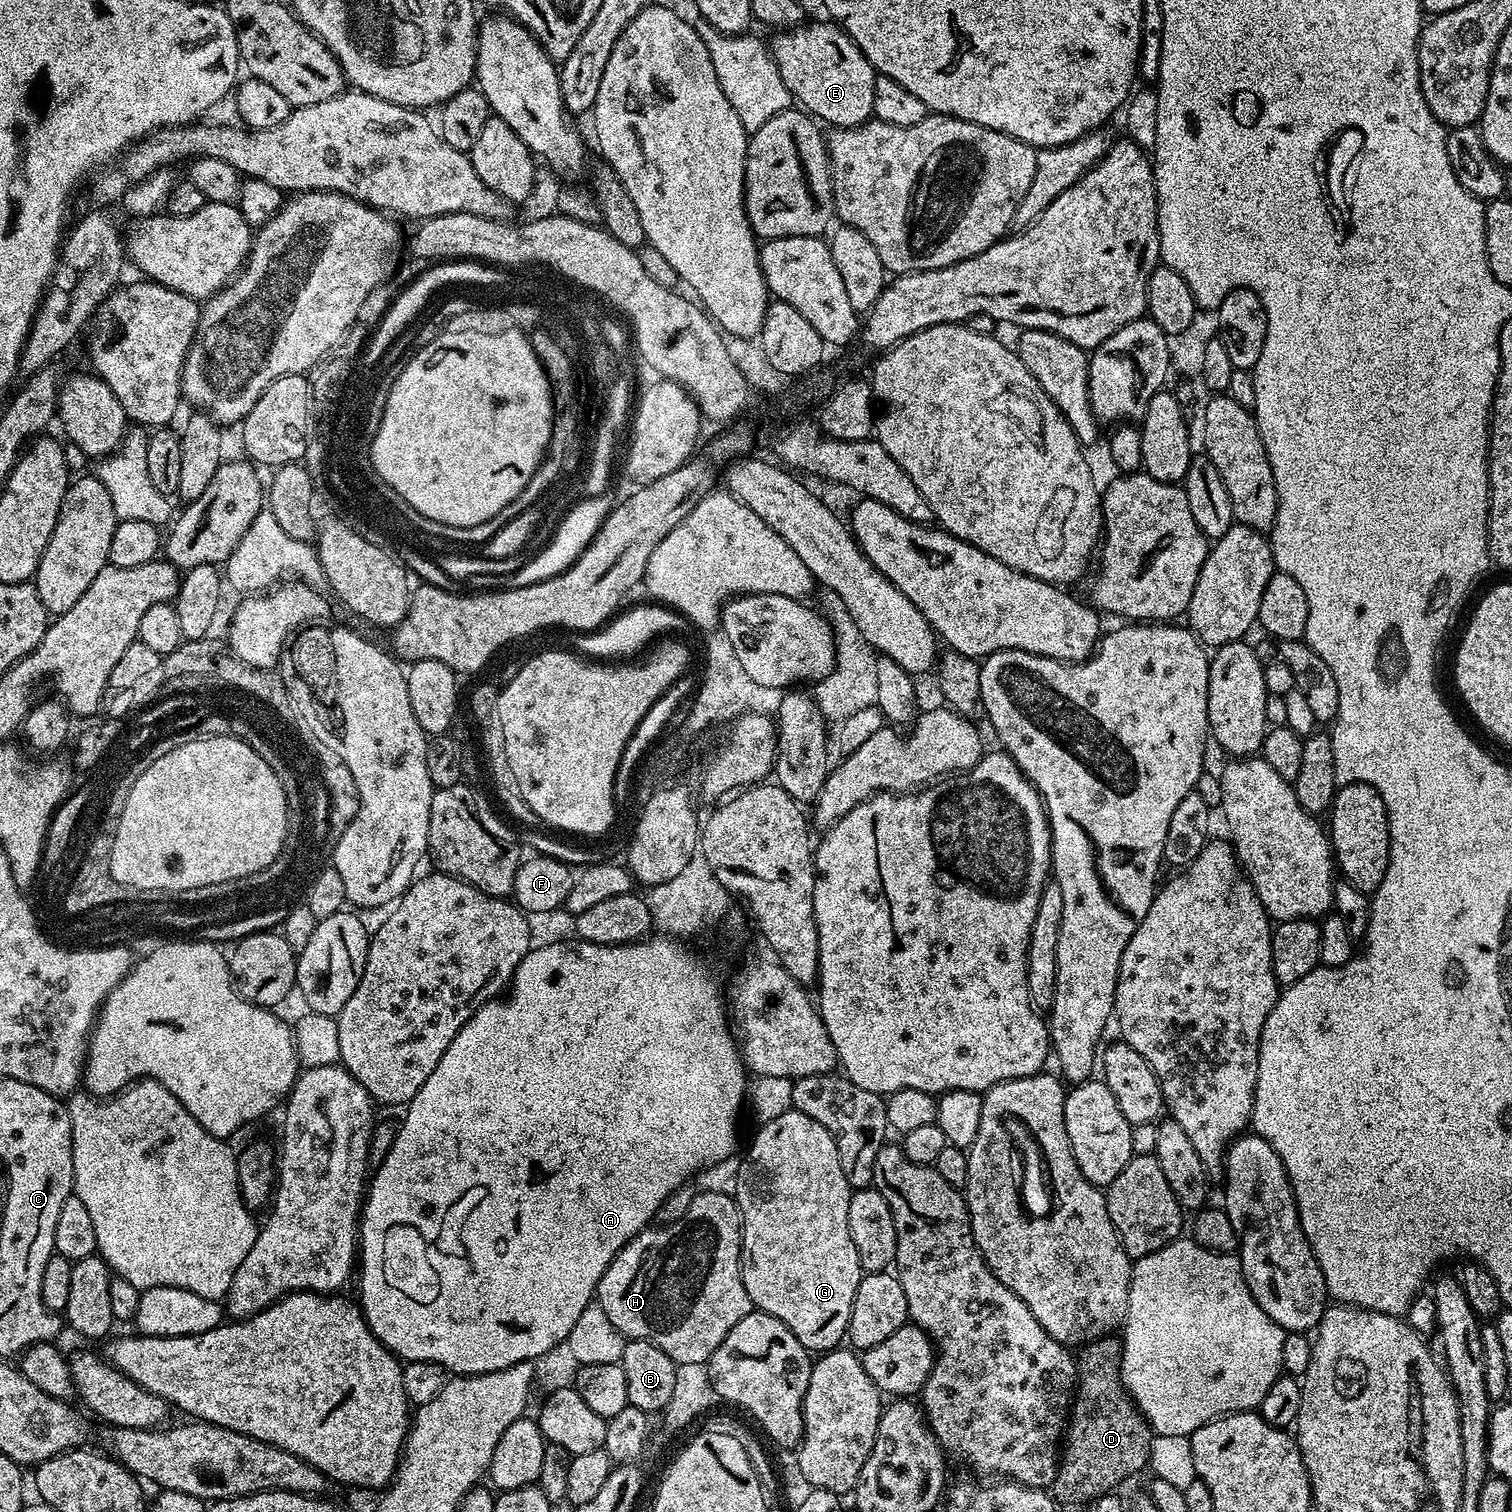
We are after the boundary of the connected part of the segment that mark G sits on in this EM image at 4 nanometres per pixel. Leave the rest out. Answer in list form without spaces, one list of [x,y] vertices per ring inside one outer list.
[[[793,1110],[755,1130],[756,1137],[740,1164],[734,1191],[742,1225],[740,1281],[746,1286],[746,1294],[750,1294],[753,1305],[778,1318],[778,1322],[785,1324],[809,1353],[830,1352],[845,1339],[854,1294],[862,1277],[858,1250],[854,1250],[848,1221],[854,1189],[846,1182],[846,1174],[842,1174],[834,1138],[830,1138],[814,1118],[806,1118],[806,1114]]]

